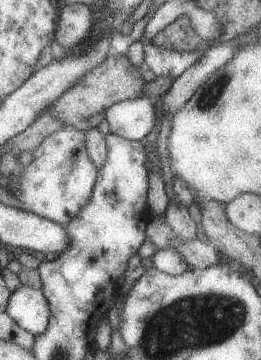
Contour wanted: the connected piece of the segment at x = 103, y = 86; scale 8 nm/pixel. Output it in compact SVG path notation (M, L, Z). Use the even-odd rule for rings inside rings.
M107 56L105 60L102 60L98 66L94 66L90 72L86 72L78 84L74 84L72 88L64 90L62 96L58 96L50 106L44 108L44 112L52 114L63 127L72 126L74 130L84 131L86 128L93 128L98 126L102 120L105 118L106 110L115 103L119 101L124 101L127 99L141 98L143 97L144 90L142 87L145 85L142 76L140 76L141 70L136 68L136 66L130 66L128 58L126 56Z

